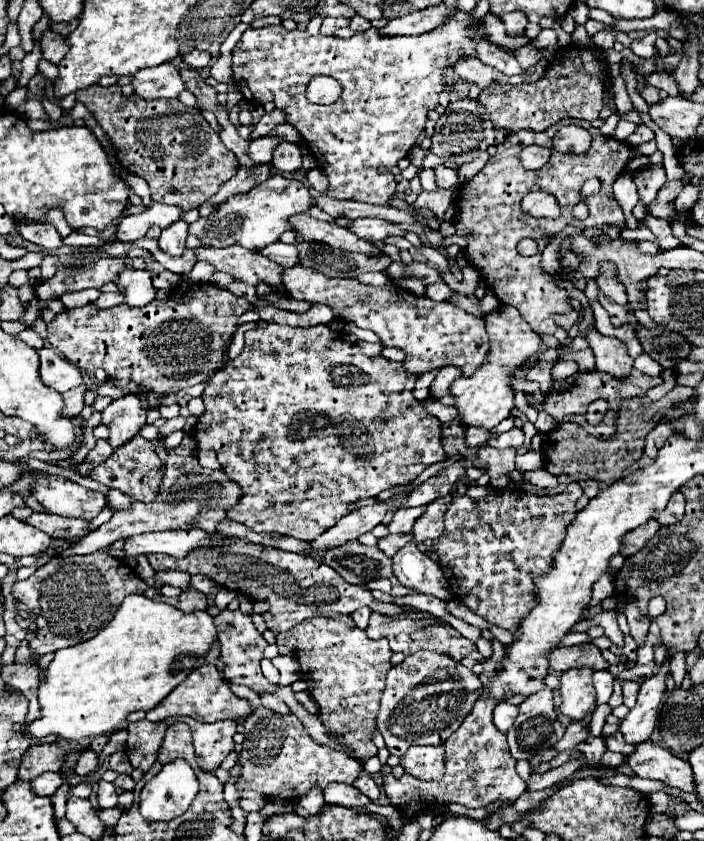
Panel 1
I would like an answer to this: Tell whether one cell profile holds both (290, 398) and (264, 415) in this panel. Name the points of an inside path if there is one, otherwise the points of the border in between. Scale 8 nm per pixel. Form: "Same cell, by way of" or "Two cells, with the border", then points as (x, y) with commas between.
Same cell, by way of (283, 399)

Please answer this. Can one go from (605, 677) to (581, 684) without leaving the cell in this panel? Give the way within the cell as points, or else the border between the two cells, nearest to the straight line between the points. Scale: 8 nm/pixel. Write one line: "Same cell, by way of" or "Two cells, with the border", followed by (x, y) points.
Two cells, with the border (596, 671), (593, 674), (592, 679), (593, 686), (595, 687), (596, 692), (596, 703), (598, 705)

